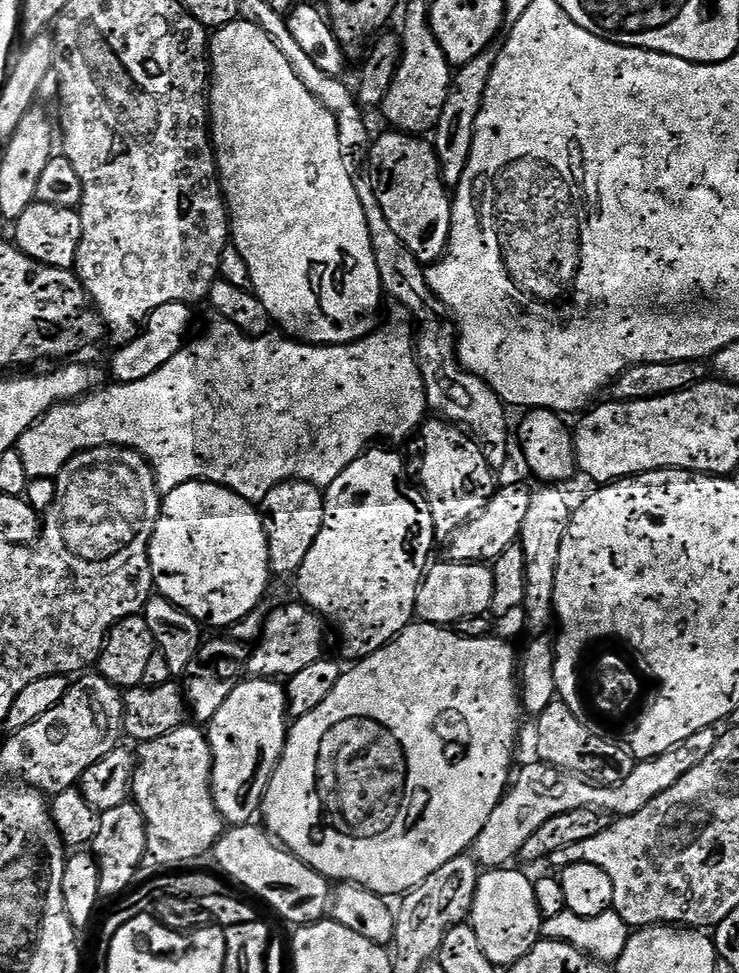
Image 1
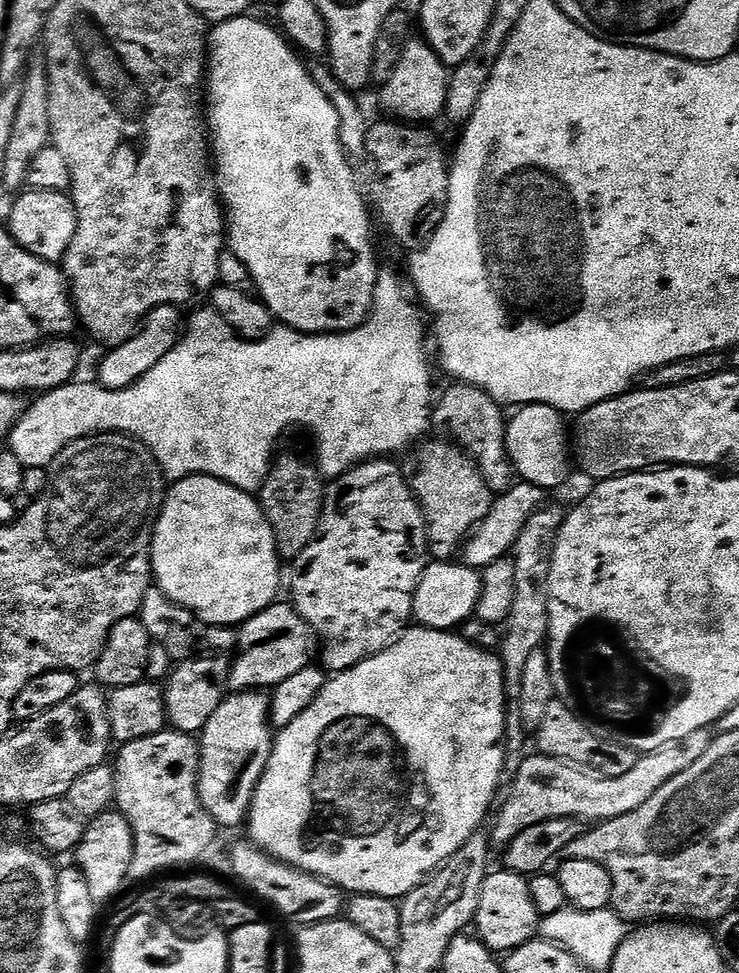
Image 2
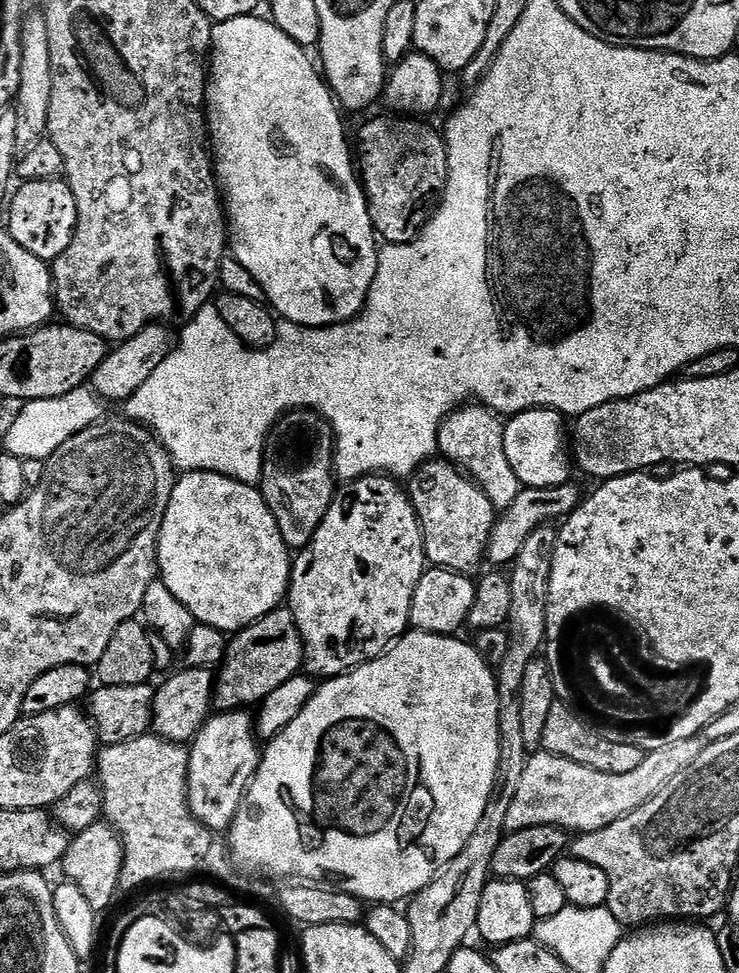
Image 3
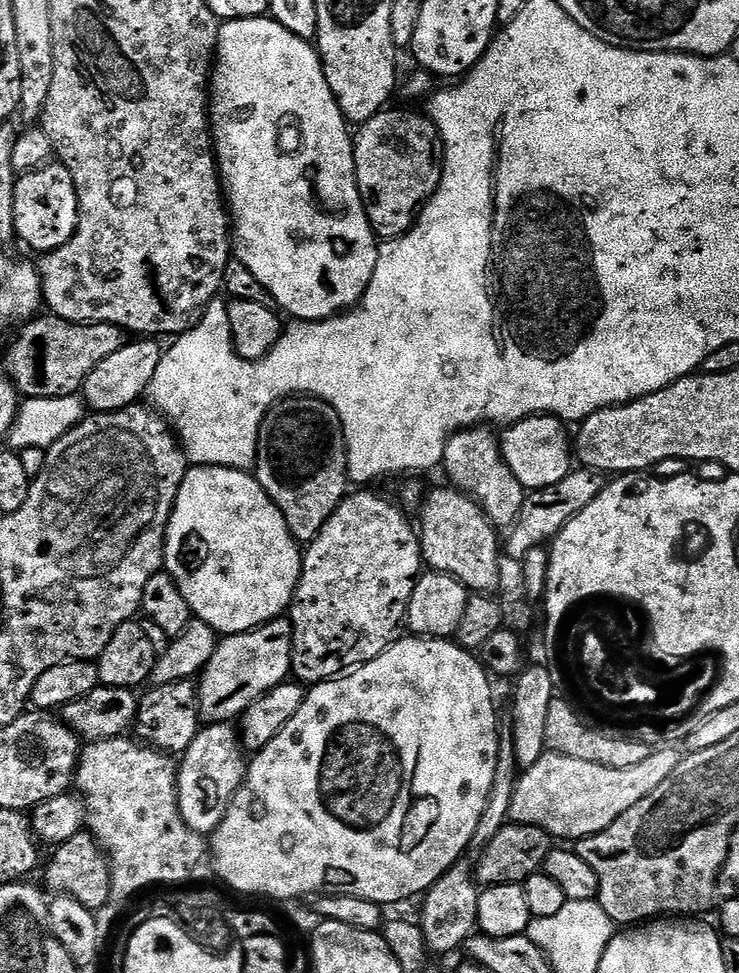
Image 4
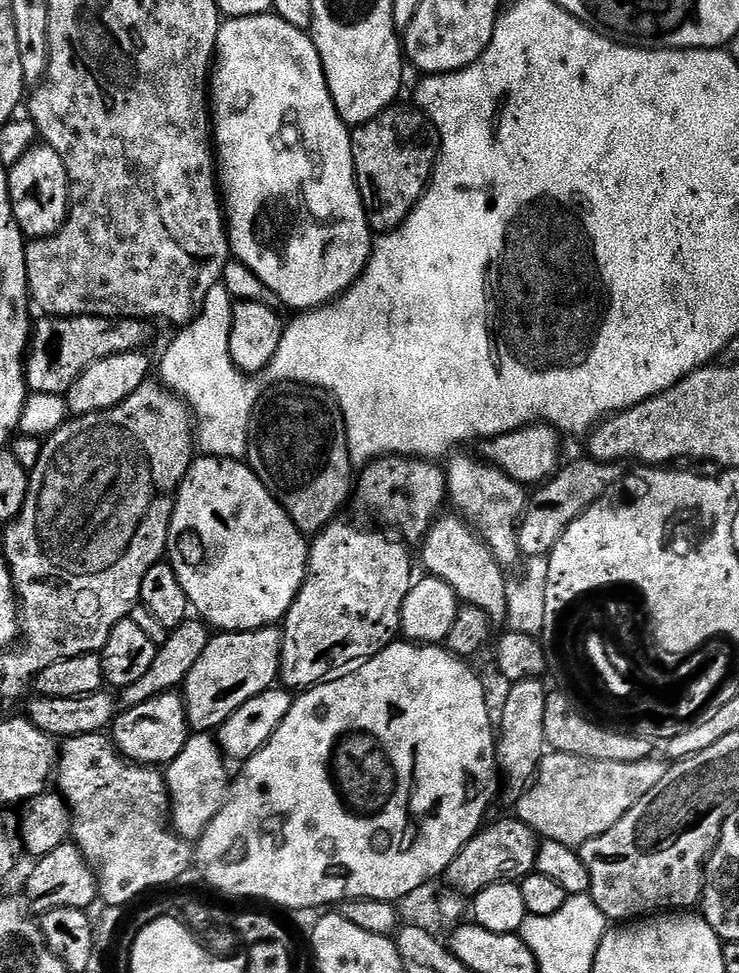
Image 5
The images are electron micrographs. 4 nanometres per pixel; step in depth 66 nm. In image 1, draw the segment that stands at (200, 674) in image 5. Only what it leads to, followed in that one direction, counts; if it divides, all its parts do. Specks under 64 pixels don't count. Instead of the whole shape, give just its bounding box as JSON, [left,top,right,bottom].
[247,602,326,680]

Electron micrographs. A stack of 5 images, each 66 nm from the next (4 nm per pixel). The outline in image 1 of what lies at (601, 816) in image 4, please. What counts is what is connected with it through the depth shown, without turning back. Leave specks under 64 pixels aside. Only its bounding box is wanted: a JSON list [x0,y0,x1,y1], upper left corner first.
[474,728,721,870]

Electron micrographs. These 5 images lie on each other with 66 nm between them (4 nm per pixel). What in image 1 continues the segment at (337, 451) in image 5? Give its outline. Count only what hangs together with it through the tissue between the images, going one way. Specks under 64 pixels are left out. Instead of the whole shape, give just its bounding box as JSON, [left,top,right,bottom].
[262,480,324,577]

